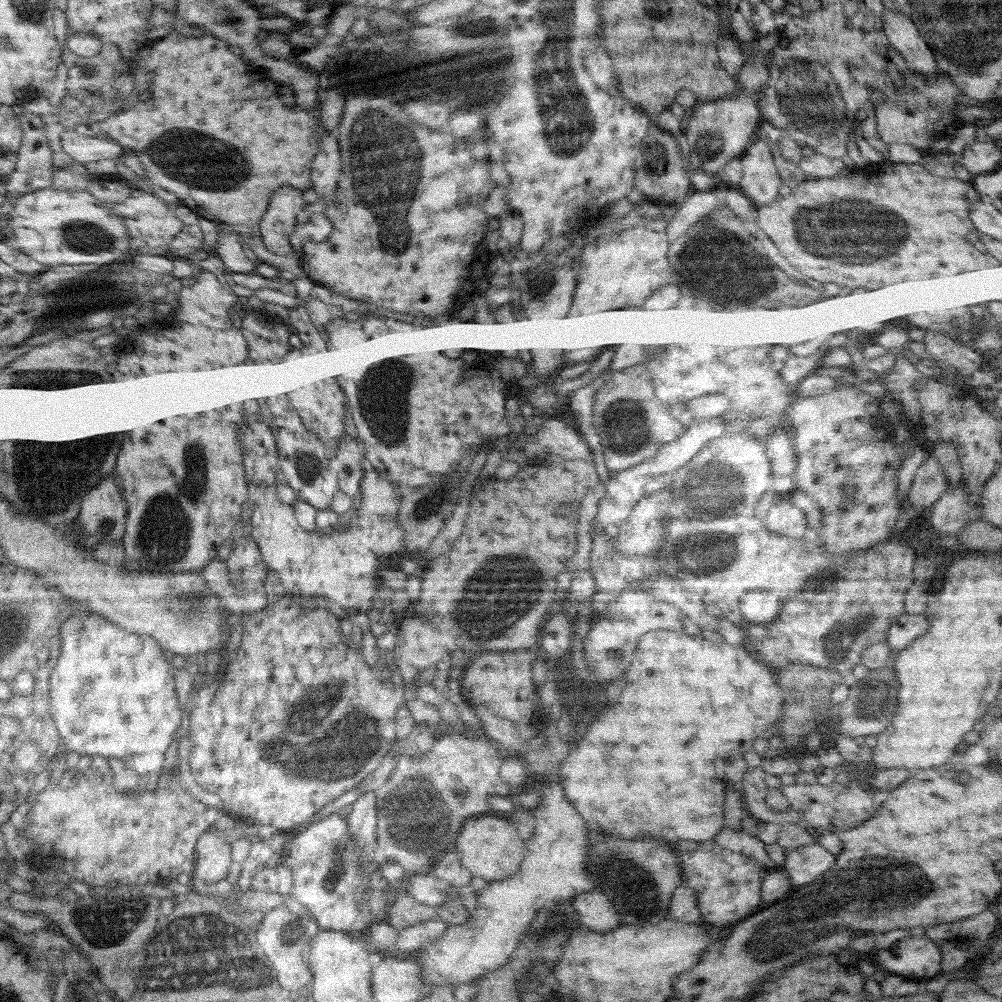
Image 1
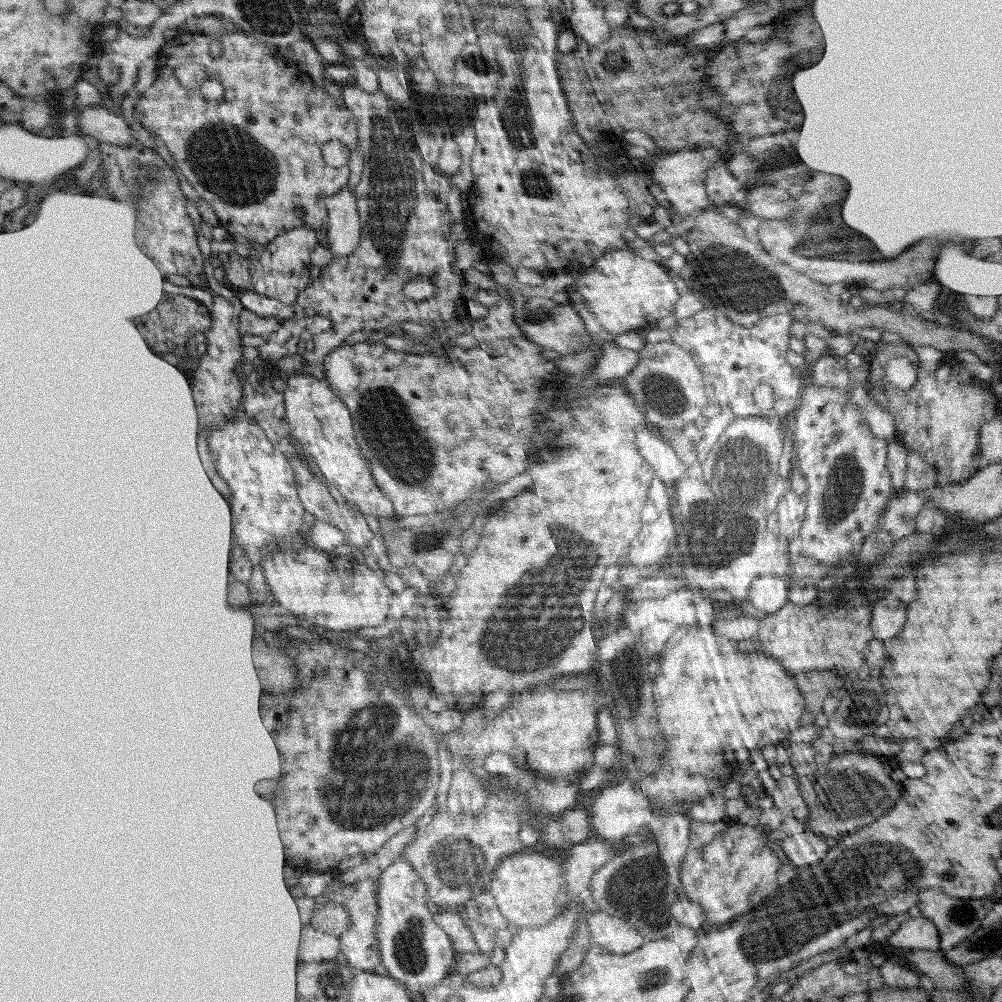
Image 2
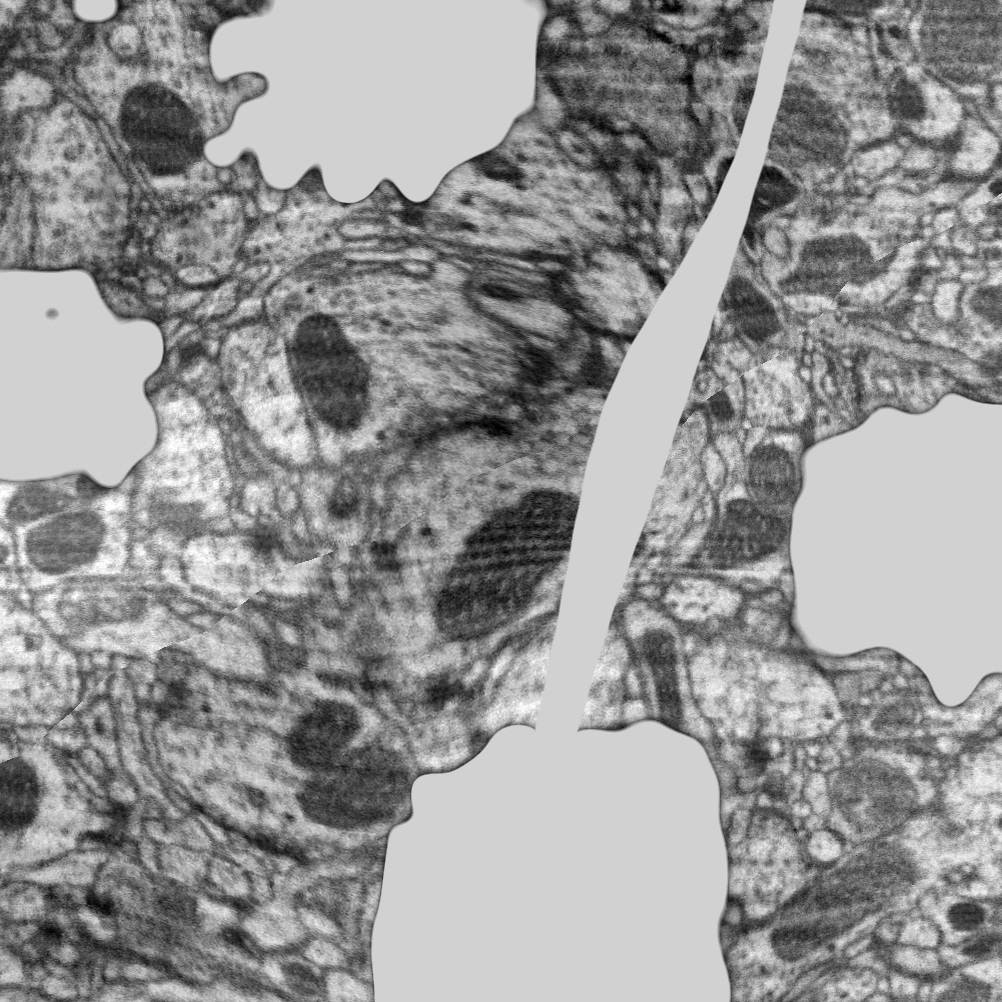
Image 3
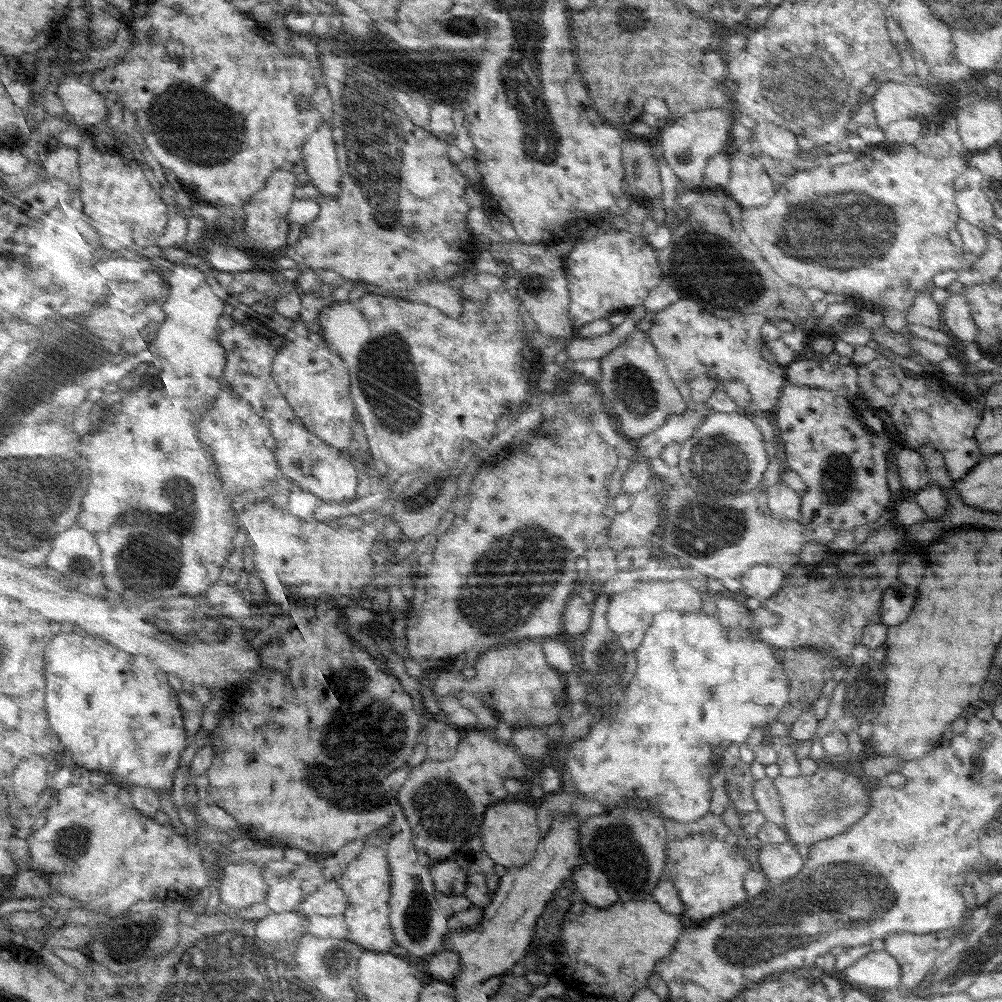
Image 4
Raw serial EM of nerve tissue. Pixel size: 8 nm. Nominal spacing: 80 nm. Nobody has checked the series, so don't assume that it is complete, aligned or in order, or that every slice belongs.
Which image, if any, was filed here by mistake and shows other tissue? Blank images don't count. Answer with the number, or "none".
none

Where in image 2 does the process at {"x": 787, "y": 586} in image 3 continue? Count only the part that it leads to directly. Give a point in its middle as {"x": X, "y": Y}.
{"x": 768, "y": 594}

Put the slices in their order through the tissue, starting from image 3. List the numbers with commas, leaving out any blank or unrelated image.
3, 2, 4, 1

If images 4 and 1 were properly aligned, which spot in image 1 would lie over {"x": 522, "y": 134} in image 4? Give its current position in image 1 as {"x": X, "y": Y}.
{"x": 550, "y": 129}

